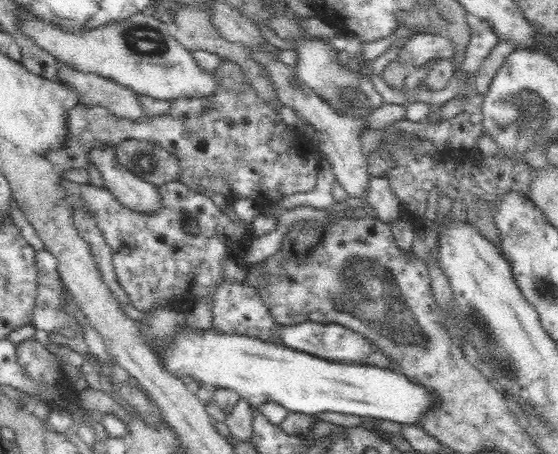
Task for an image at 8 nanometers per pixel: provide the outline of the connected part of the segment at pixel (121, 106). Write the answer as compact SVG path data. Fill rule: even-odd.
M59 62L57 70L60 81L82 90L82 94L86 96L84 104L102 104L103 107L112 109L121 117L142 117L142 110L140 110L140 105L136 103L135 94L129 89L124 89L95 75L71 71Z

